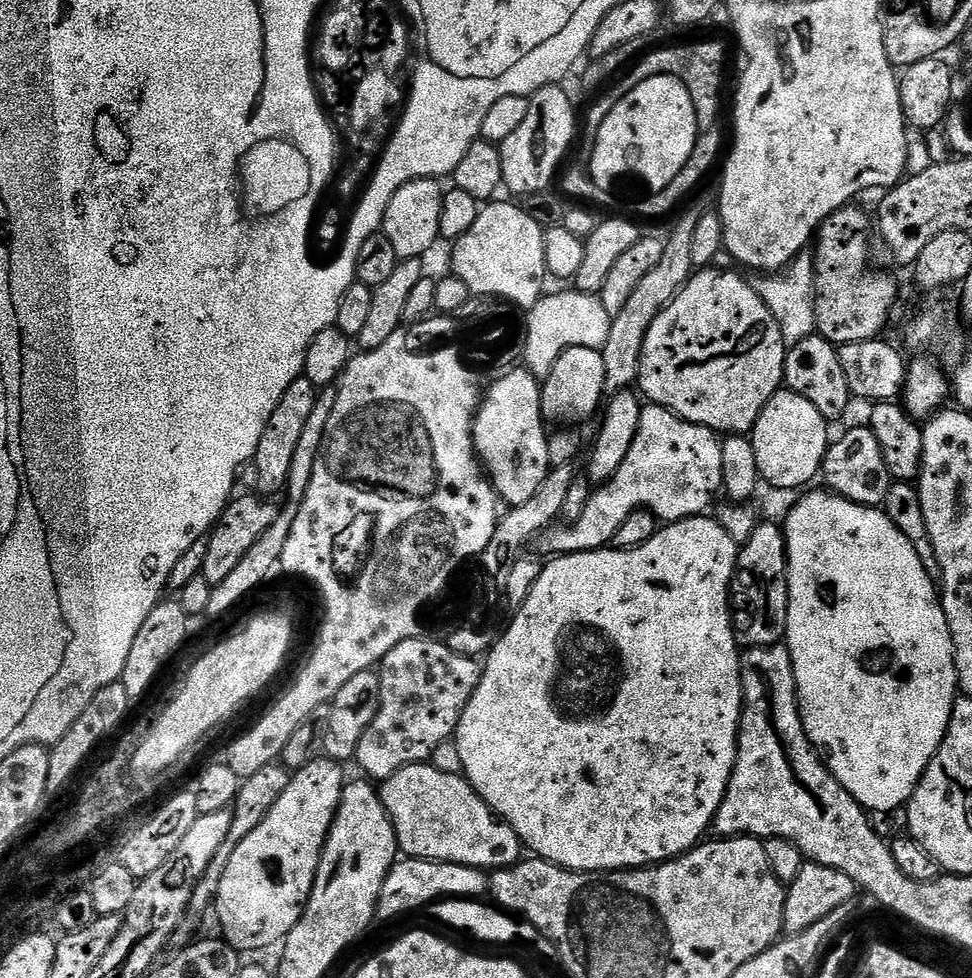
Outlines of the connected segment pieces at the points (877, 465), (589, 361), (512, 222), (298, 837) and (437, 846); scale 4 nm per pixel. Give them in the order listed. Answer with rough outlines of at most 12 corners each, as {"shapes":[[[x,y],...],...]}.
{"shapes":[[[871,427],[829,443],[823,487],[868,508],[894,481]],[[571,348],[540,384],[552,426],[599,413],[606,366],[598,348]],[[485,203],[450,272],[521,310],[545,291],[544,228]],[[317,758],[242,838],[214,908],[242,954],[312,896],[346,777]],[[411,764],[379,785],[399,851],[485,870],[520,835],[463,775]]]}

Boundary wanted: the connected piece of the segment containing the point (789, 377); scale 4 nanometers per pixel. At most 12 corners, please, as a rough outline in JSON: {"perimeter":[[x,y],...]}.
{"perimeter":[[818,334],[785,351],[783,387],[829,422],[854,400],[839,347]]}

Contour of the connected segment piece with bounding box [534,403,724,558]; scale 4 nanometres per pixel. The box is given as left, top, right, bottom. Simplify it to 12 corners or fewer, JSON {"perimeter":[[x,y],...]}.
{"perimeter":[[654,403],[622,466],[573,524],[555,558],[609,547],[647,508],[703,517],[724,487],[721,437]]}

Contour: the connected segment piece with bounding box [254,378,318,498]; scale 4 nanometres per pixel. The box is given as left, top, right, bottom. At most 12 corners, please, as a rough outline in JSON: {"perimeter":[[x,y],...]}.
{"perimeter":[[290,382],[258,442],[255,491],[275,497],[318,395]]}

